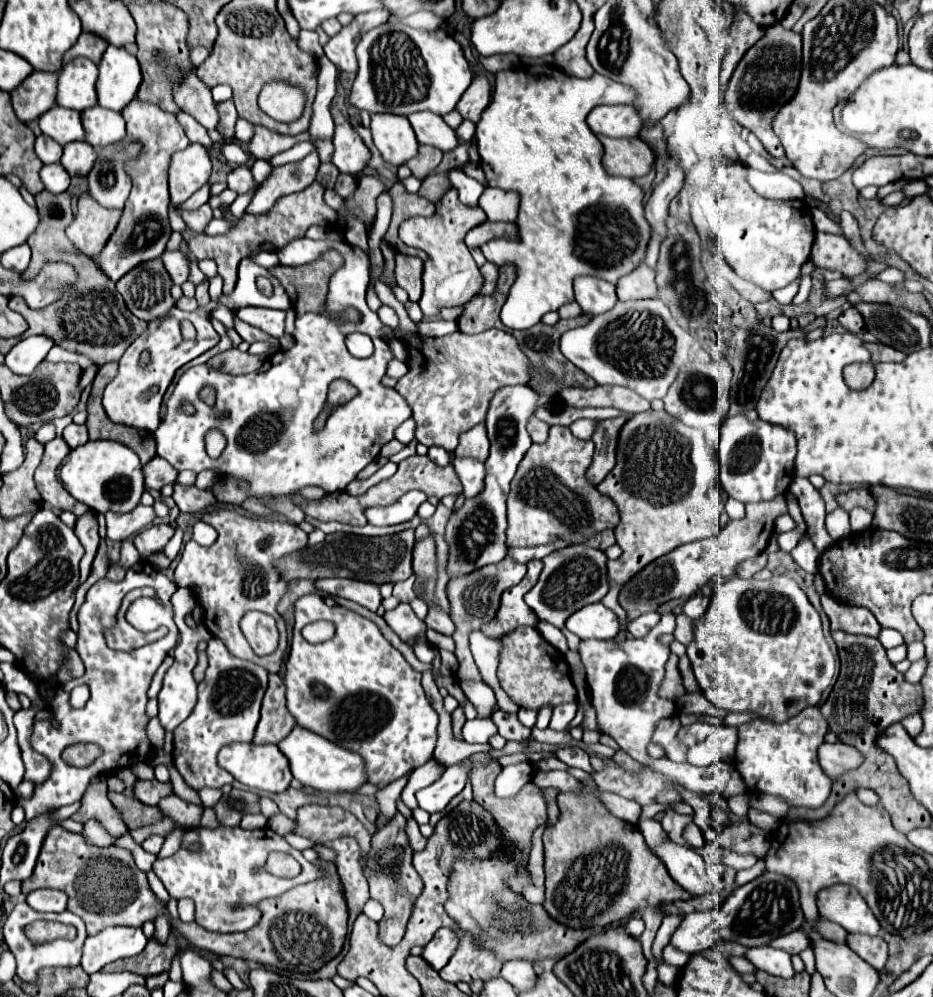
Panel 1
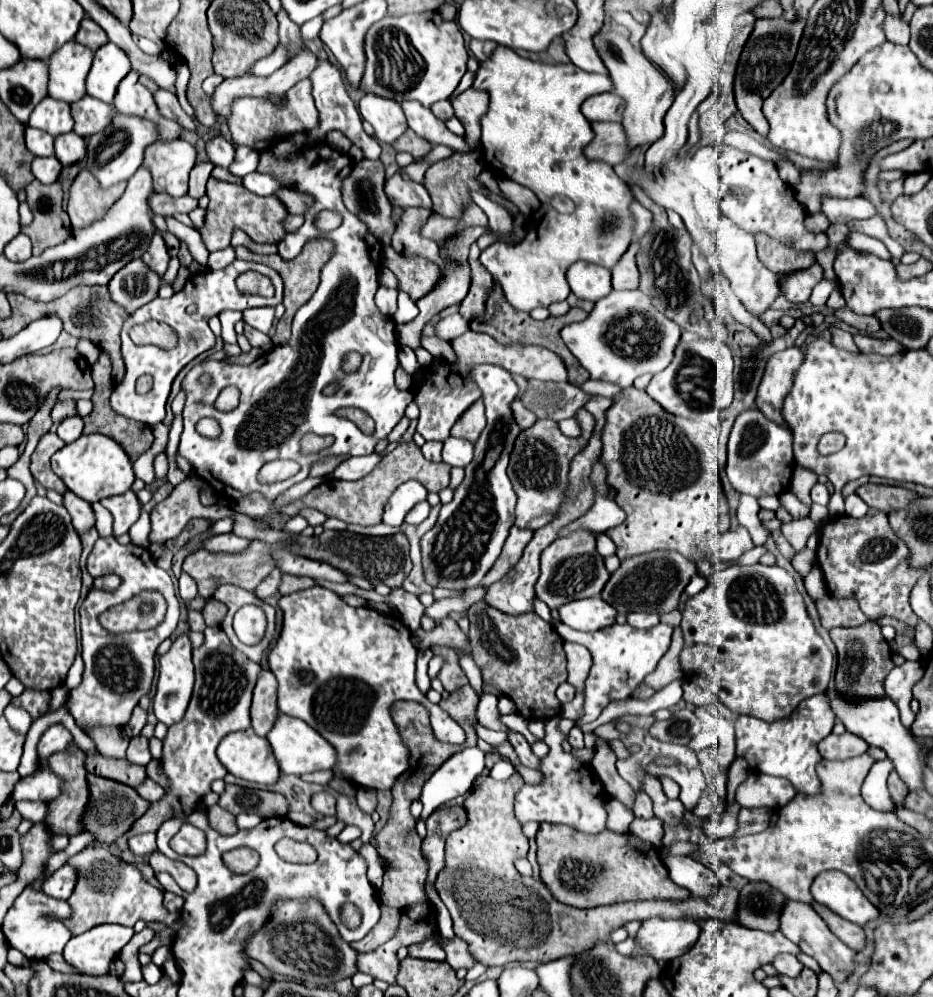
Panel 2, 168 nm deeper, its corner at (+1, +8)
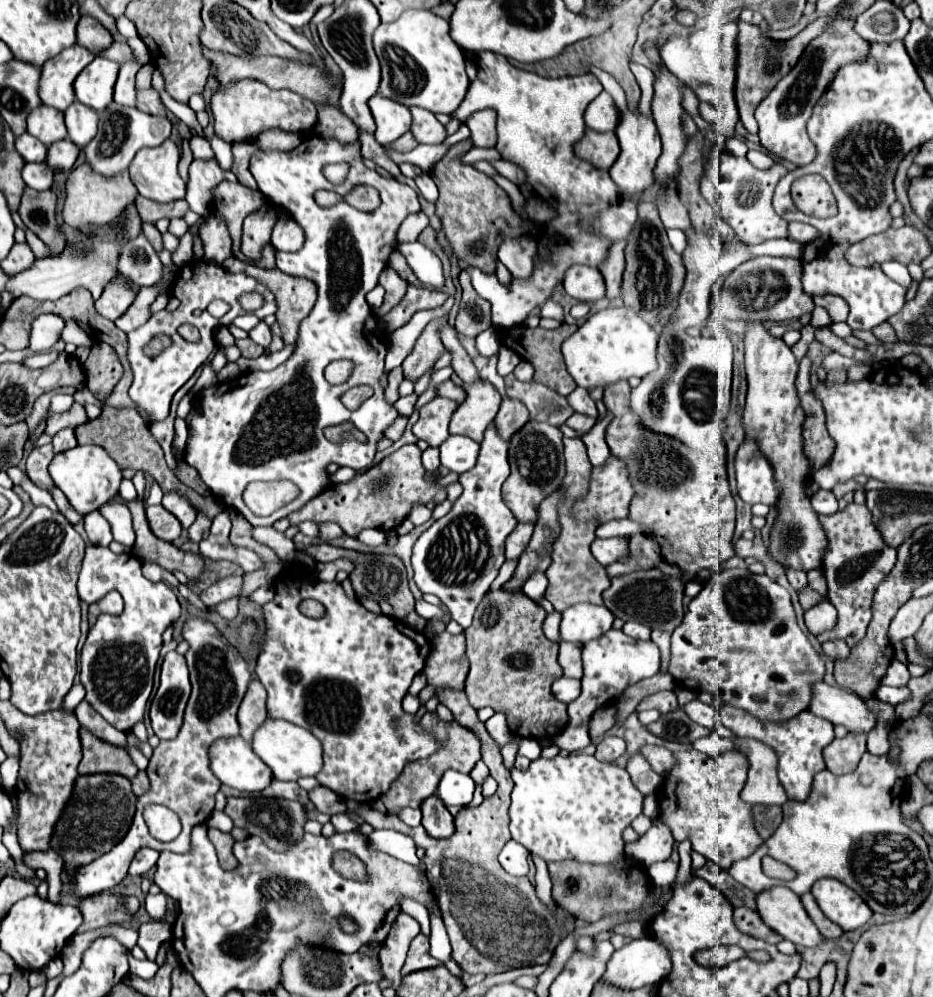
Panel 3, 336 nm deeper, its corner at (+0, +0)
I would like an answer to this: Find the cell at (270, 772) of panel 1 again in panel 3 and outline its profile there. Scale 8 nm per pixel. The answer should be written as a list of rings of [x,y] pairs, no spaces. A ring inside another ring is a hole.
[[[241,736],[219,738],[213,742],[209,748],[209,760],[213,774],[221,784],[243,792],[261,792],[273,780],[269,766],[253,754],[251,742],[245,742]]]

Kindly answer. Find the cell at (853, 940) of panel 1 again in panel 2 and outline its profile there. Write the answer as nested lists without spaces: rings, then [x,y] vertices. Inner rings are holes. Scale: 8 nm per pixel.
[[[812,902],[812,908],[820,914],[820,918],[828,924],[830,932],[834,936],[838,936],[848,948],[852,950],[860,950],[860,946],[864,946],[864,930],[844,918],[840,918],[838,914],[834,914],[832,910],[828,910],[826,906],[818,904],[818,902]]]

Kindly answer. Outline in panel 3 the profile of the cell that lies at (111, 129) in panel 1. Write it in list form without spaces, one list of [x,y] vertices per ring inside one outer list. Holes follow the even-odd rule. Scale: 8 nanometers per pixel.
[[[73,102],[73,106],[65,110],[65,124],[69,132],[67,138],[79,148],[85,148],[97,134],[99,114],[97,110],[87,108],[81,102]]]

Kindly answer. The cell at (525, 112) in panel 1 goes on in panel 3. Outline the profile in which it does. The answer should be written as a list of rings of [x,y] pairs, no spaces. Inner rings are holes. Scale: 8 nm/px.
[[[479,52],[477,56],[477,78],[469,84],[463,102],[452,115],[464,124],[471,114],[478,111],[478,104],[483,104],[483,108],[493,108],[497,112],[495,150],[503,160],[517,164],[525,172],[527,184],[557,212],[557,218],[545,226],[543,236],[539,238],[539,244],[551,254],[547,258],[541,254],[537,256],[529,278],[511,278],[511,284],[503,286],[497,282],[495,274],[469,266],[471,282],[477,294],[491,302],[493,326],[509,328],[521,324],[535,308],[539,308],[541,318],[557,318],[563,322],[563,308],[553,300],[553,290],[563,282],[567,266],[587,264],[599,268],[613,244],[595,230],[593,220],[599,212],[619,202],[617,186],[611,182],[609,172],[593,168],[589,162],[583,162],[573,154],[575,142],[585,136],[583,112],[589,102],[603,92],[603,86],[593,74],[543,78],[535,72],[511,66],[501,54]]]

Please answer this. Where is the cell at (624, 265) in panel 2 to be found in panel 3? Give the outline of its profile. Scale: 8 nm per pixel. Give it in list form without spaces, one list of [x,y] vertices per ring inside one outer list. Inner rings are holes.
[[[617,240],[613,242],[613,246],[609,248],[609,256],[607,260],[601,264],[599,272],[605,278],[605,286],[607,286],[607,298],[619,298],[621,296],[621,278],[623,278],[623,270],[625,270],[625,240]]]

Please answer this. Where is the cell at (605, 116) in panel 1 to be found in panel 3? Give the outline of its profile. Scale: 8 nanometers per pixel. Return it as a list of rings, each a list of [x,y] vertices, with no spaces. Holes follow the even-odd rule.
[[[601,92],[585,110],[585,124],[597,132],[615,130],[619,124],[619,110],[607,92]]]

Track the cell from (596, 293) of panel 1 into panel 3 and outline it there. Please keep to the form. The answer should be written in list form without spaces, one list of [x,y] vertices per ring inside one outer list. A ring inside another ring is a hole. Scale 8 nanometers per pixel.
[[[571,266],[565,274],[563,288],[579,302],[597,302],[605,298],[605,280],[601,272],[591,266]]]

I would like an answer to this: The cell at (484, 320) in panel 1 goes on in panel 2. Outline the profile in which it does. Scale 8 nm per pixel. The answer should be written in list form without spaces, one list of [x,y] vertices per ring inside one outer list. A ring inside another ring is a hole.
[[[494,286],[492,294],[490,294],[490,298],[488,298],[488,302],[486,302],[486,314],[484,314],[480,320],[472,322],[470,328],[476,330],[476,332],[486,332],[486,334],[490,334],[490,336],[496,338],[500,344],[504,344],[504,342],[520,342],[520,344],[534,344],[534,346],[542,346],[542,348],[546,348],[546,350],[552,350],[554,354],[558,354],[558,356],[562,358],[562,362],[564,362],[564,366],[566,366],[566,370],[568,370],[568,376],[570,376],[570,384],[580,386],[580,384],[584,384],[584,382],[588,380],[588,372],[584,372],[584,368],[580,366],[580,362],[576,362],[576,358],[572,356],[572,352],[564,346],[564,342],[562,342],[562,338],[560,338],[560,330],[562,330],[564,326],[572,324],[572,322],[584,320],[586,316],[588,316],[588,314],[586,314],[582,308],[570,308],[570,312],[564,314],[564,316],[560,316],[560,318],[552,318],[552,316],[550,316],[550,318],[538,322],[538,320],[530,318],[528,312],[514,310],[514,308],[508,304],[508,300],[504,298],[500,286]]]

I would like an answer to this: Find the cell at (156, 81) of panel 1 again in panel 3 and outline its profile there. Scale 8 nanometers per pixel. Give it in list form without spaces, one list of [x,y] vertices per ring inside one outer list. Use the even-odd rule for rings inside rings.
[[[146,64],[140,68],[136,75],[137,90],[148,89],[152,87],[153,68],[151,64]]]

